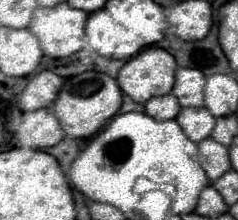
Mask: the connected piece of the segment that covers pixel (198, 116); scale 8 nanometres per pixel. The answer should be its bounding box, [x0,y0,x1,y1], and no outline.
[176,108,216,144]

